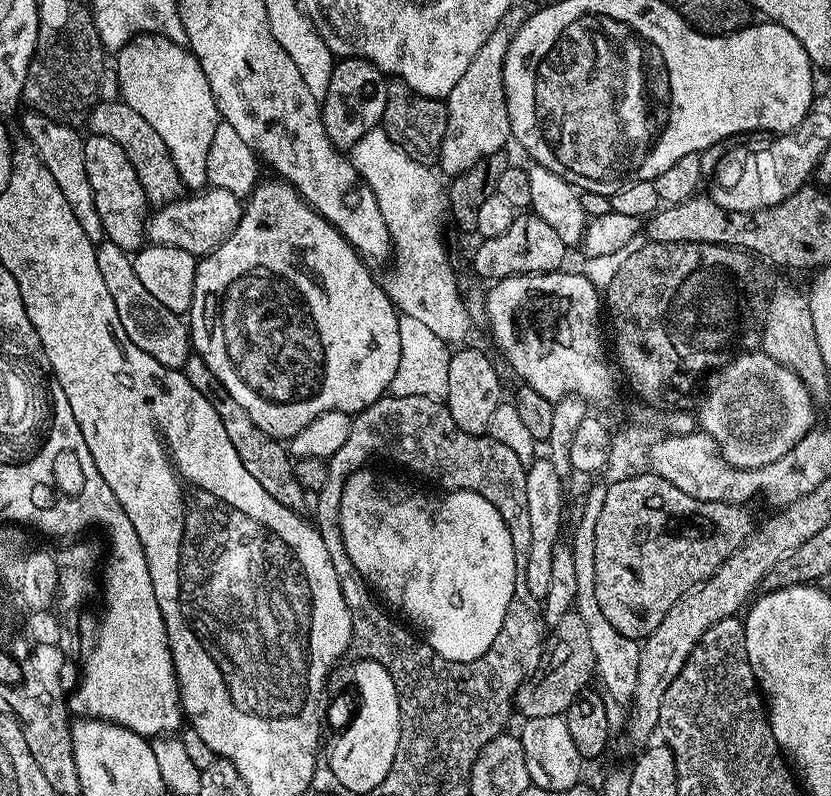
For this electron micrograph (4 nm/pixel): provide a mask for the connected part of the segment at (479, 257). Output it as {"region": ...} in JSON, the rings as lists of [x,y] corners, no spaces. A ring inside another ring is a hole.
{"region":[[[533,214],[517,215],[506,234],[498,234],[498,238],[489,240],[481,239],[479,243],[472,256],[472,268],[487,282],[533,272],[555,272],[565,267],[564,255],[570,252],[569,245],[558,238],[558,233]]]}

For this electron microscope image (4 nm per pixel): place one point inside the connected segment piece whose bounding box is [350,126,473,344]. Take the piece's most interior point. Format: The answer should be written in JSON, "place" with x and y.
{"place":[422,285]}

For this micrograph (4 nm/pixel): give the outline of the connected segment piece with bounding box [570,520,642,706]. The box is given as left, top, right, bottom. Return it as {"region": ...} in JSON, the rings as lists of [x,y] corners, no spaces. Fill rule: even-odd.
{"region":[[[584,520],[584,524],[575,521],[572,528],[572,540],[570,547],[574,558],[574,571],[578,581],[578,594],[574,611],[582,618],[586,625],[586,631],[590,637],[590,646],[594,650],[594,662],[596,663],[596,676],[598,682],[604,686],[603,691],[607,699],[617,700],[621,706],[631,705],[636,696],[638,686],[638,662],[640,661],[641,641],[626,638],[626,634],[618,634],[614,626],[603,616],[602,610],[598,610],[598,594],[594,594],[594,539],[592,528],[598,530],[598,520]]]}

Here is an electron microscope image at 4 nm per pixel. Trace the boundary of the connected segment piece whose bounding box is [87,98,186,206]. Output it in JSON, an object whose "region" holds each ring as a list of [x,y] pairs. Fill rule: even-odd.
{"region":[[[113,98],[99,101],[88,118],[87,127],[96,136],[110,138],[121,146],[129,158],[130,164],[142,183],[147,200],[151,205],[163,206],[169,202],[181,199],[186,192],[184,182],[181,180],[180,171],[174,166],[173,158],[166,147],[166,142],[159,137],[157,130],[146,121],[142,114],[131,109],[128,103]]]}

